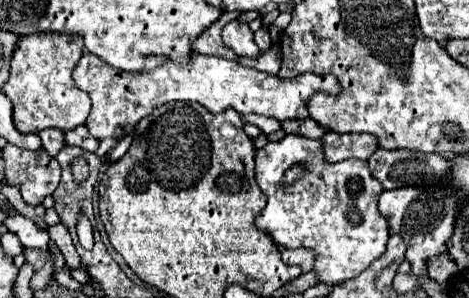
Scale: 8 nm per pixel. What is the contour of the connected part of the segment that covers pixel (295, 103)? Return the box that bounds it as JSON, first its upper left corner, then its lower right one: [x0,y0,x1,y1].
[73,53,341,139]

